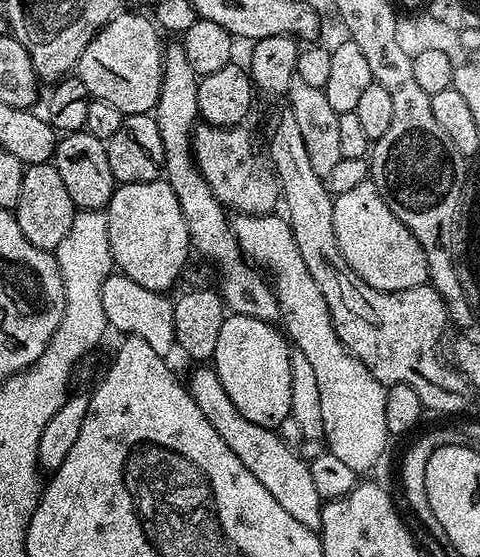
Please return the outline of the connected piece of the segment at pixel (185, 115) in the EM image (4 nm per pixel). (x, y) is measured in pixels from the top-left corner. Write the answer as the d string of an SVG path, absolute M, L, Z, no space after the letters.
M174 41L170 48L162 51L160 97L152 114L160 129L160 141L164 141L166 162L164 178L172 193L176 193L176 201L180 201L180 213L184 213L184 225L188 225L191 248L197 254L199 251L218 270L216 290L221 295L223 303L233 314L256 317L258 321L277 324L281 320L282 310L273 286L265 278L262 280L257 275L259 272L244 258L244 252L236 241L228 215L226 219L227 208L213 195L212 188L201 175L197 161L194 159L194 131L200 119L199 78L192 65L188 65L188 57L184 57L181 42Z

